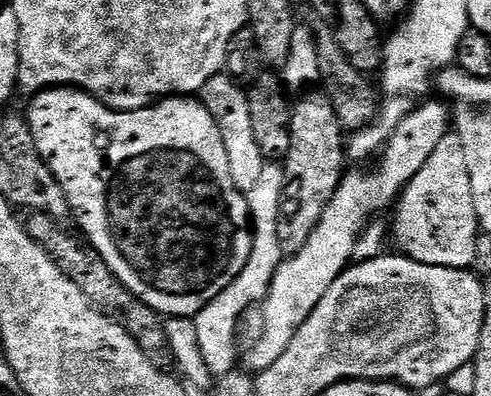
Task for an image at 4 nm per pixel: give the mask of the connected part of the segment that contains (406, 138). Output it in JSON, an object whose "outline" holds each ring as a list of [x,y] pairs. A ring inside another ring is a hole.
{"outline":[[[435,100],[422,104],[398,121],[393,128],[394,135],[389,136],[381,148],[376,169],[366,173],[349,172],[343,176],[308,241],[297,254],[289,256],[278,266],[263,302],[254,303],[242,314],[238,323],[239,346],[243,364],[246,363],[244,365],[251,372],[266,371],[283,356],[284,349],[291,344],[292,337],[311,315],[312,309],[320,303],[332,281],[338,279],[349,266],[366,221],[373,213],[389,204],[391,206],[401,196],[403,188],[424,167],[443,137],[449,134],[452,123],[449,106]]]}

